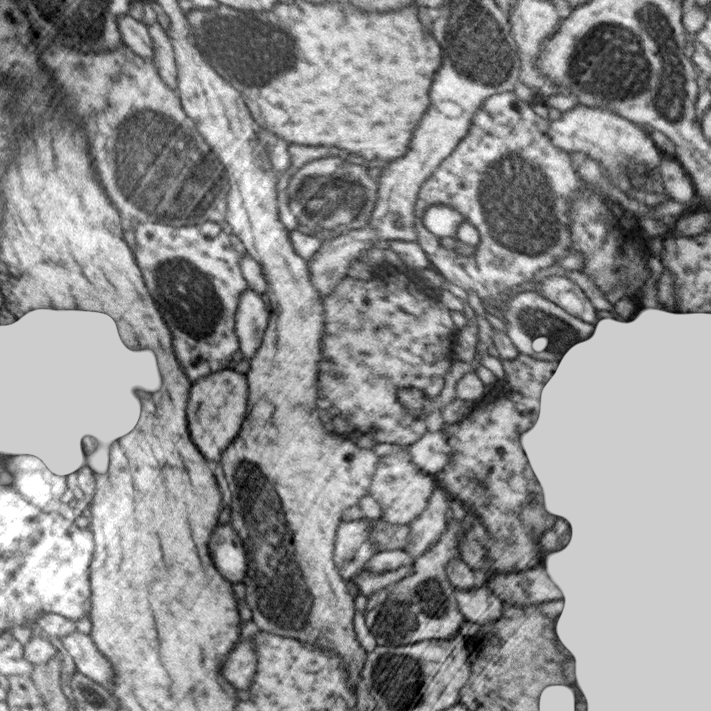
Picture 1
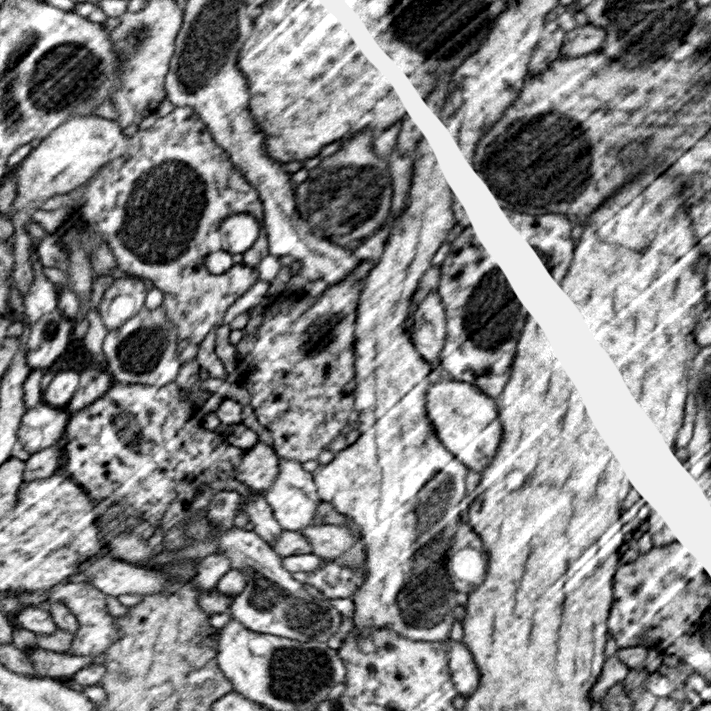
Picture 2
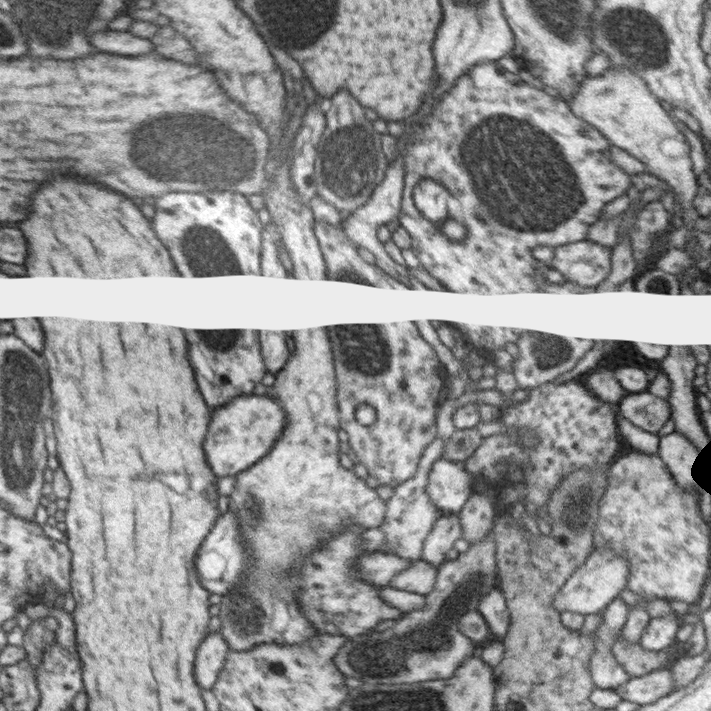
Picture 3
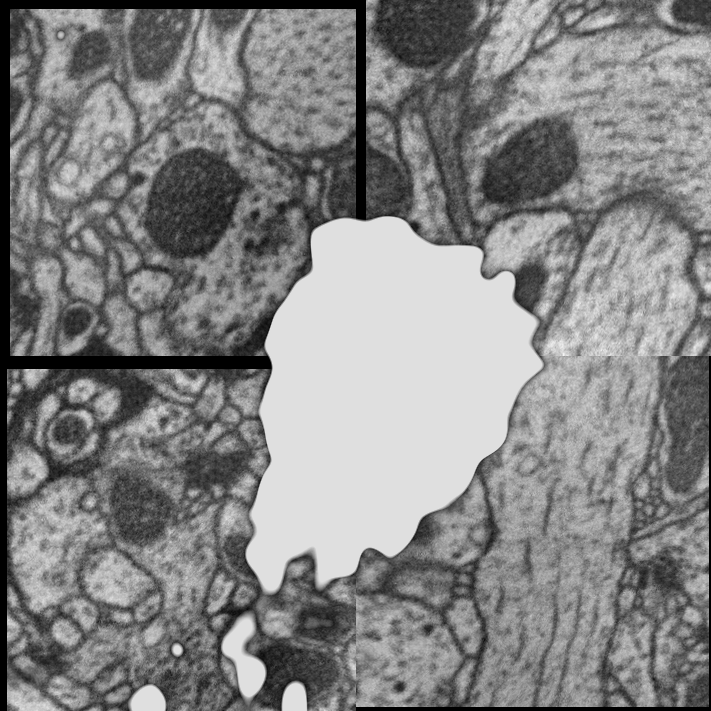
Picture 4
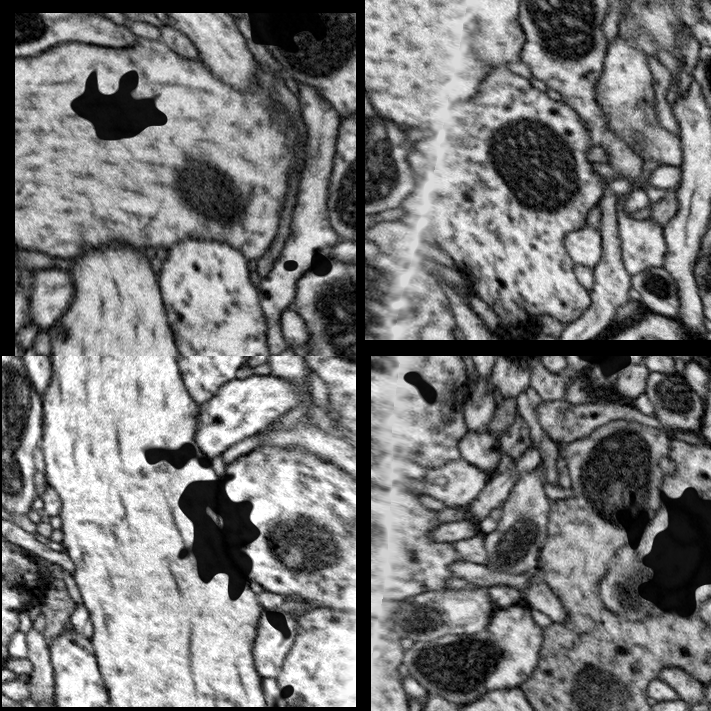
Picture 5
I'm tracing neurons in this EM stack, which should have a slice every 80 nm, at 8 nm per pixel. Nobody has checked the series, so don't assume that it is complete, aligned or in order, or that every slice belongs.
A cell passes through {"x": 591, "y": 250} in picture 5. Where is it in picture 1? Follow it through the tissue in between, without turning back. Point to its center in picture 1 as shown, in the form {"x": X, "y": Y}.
{"x": 564, "y": 293}

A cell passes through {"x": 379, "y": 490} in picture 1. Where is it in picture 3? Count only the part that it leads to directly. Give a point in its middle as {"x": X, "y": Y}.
{"x": 411, "y": 518}

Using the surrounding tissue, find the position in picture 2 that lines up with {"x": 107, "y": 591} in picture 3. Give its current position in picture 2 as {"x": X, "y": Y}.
{"x": 574, "y": 613}

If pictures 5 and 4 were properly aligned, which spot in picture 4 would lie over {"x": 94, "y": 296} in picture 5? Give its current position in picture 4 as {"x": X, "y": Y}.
{"x": 656, "y": 266}

